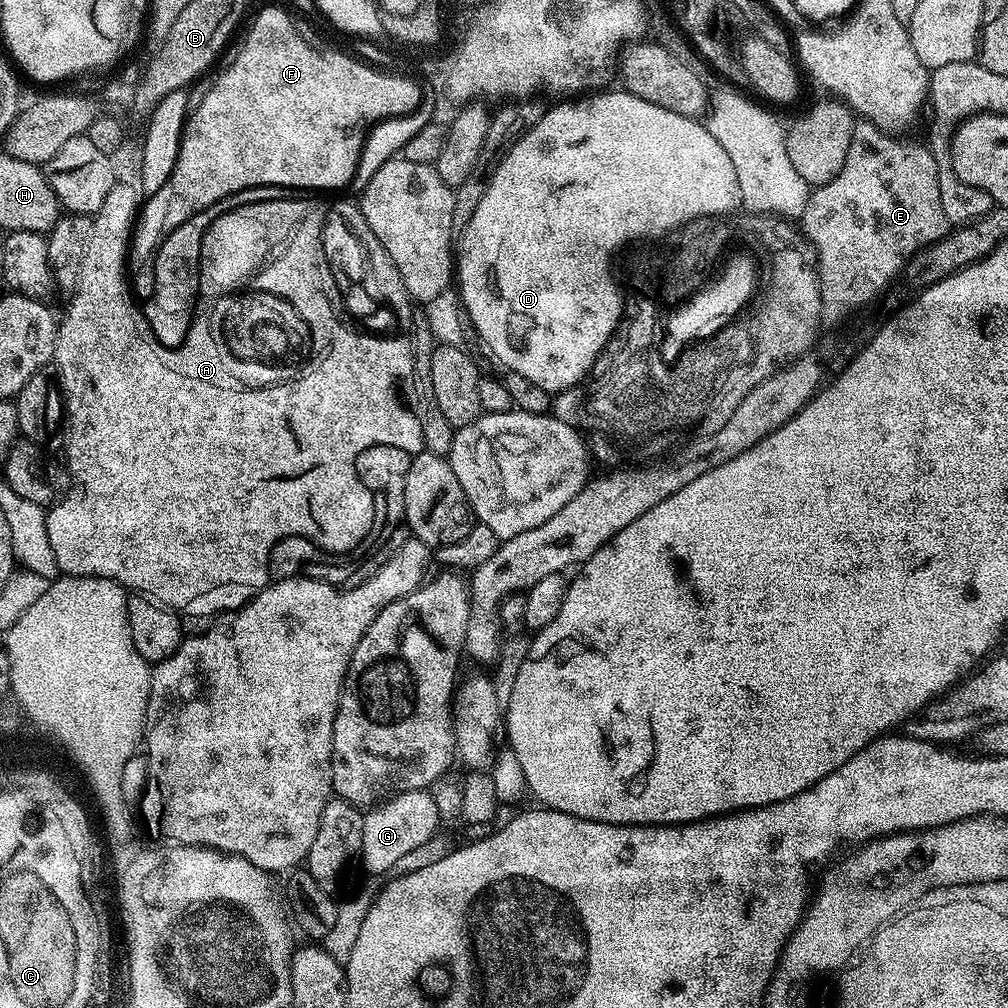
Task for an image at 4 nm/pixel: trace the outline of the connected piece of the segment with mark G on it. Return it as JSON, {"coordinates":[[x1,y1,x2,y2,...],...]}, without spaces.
{"coordinates":[[420,789,418,791,406,791,389,797,386,801,375,805,364,814,362,844,360,850,360,862,363,863,371,875,385,875,390,868,395,869,400,859,405,854,412,852,436,833,441,825,441,818,437,806,434,803,431,791]]}

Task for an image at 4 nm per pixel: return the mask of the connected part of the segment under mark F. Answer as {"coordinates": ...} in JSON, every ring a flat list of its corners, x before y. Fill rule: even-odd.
{"coordinates":[[264,8,256,17,252,20,252,25,248,28,248,37,244,40,244,45,240,48,240,53,232,60,232,65,213,82,208,88,208,93,201,98,200,101,195,101,194,107,191,109,190,115,185,119,184,131,180,133,180,149,176,155,176,161,174,162,174,170,170,174,170,178,167,182,163,184,157,192,151,193,143,201,142,211,139,213,138,219,134,225,134,231,132,233,132,239,130,241,130,288,133,293,141,301,149,300,154,295,154,274,152,273,152,267,156,261,156,249,159,248,162,241,170,233,172,233,178,226,182,226,182,222,186,222,194,214,198,214,202,210,206,210,210,206,214,206,214,202,218,202,222,198,227,196,232,196,235,192,241,192,243,188,279,188,281,190,287,190,287,188,340,188,345,184,345,186,351,185,352,175,354,170,358,166,358,158,360,157,360,152,364,148,364,137,367,136,368,131,365,130,364,124,368,124,368,120,376,120,376,116,388,116,388,112,404,112,404,108,412,108,412,104,416,104,416,88,412,88,412,78,409,78,404,74,393,74,389,71,377,71,375,67,369,66,367,63,361,62,355,55,350,54,350,56,343,56,340,52,324,52,320,48,311,48,308,44,307,39,305,39,297,28,297,21,295,19,288,17,286,13,280,8]]}

